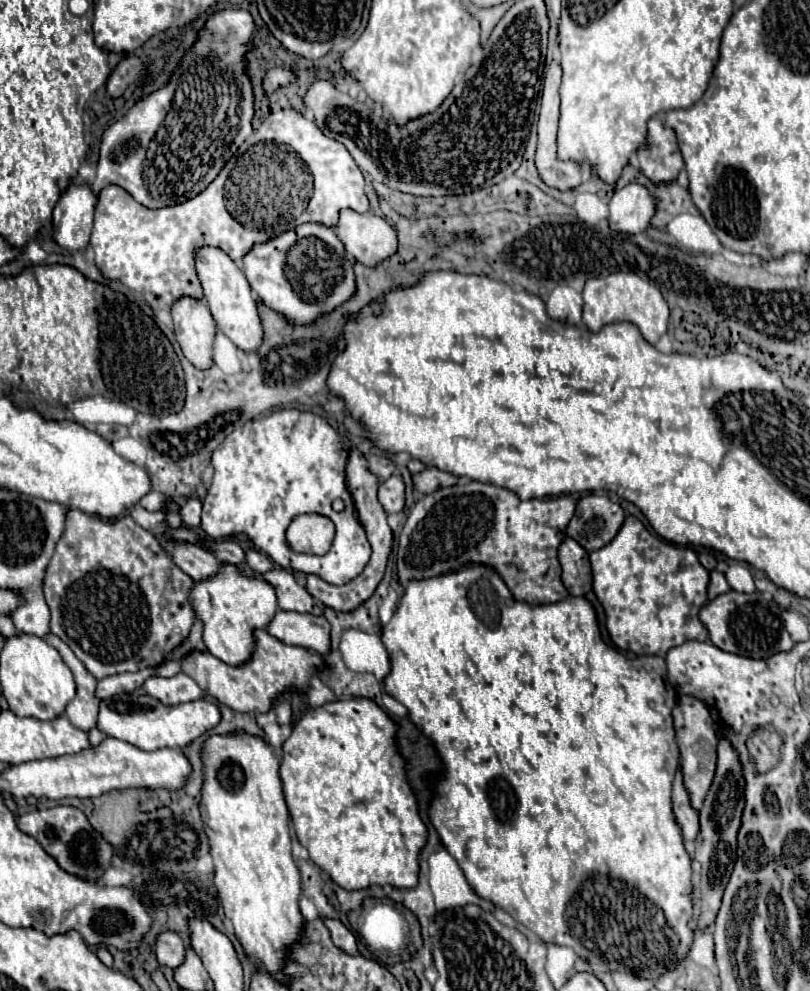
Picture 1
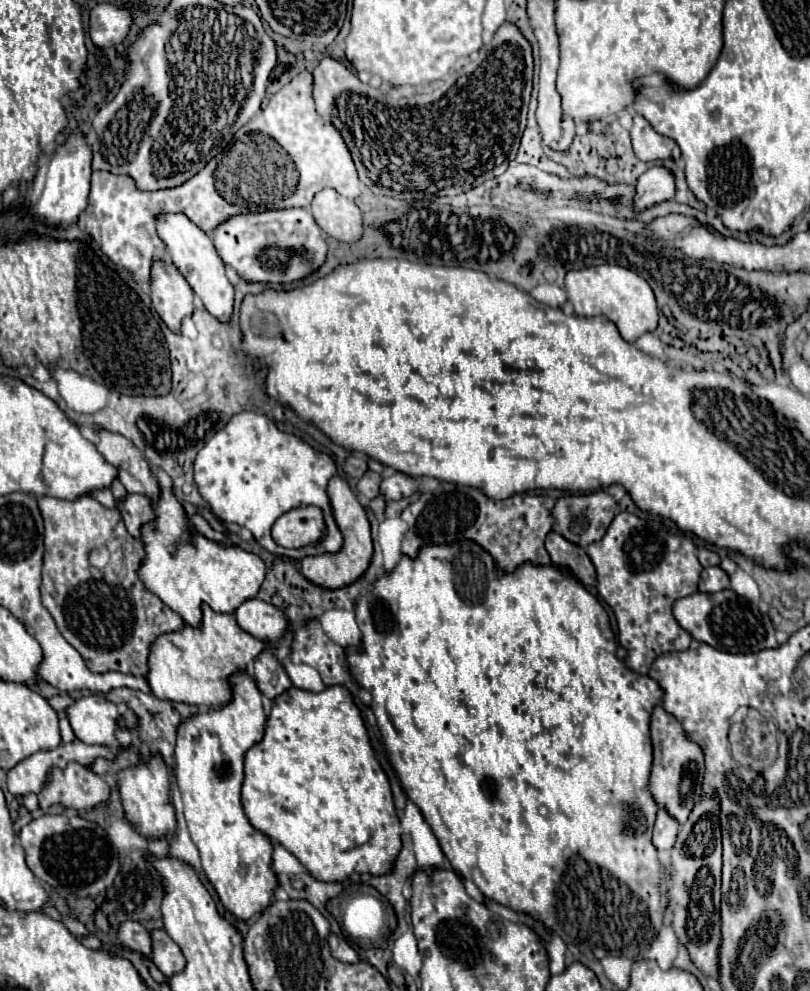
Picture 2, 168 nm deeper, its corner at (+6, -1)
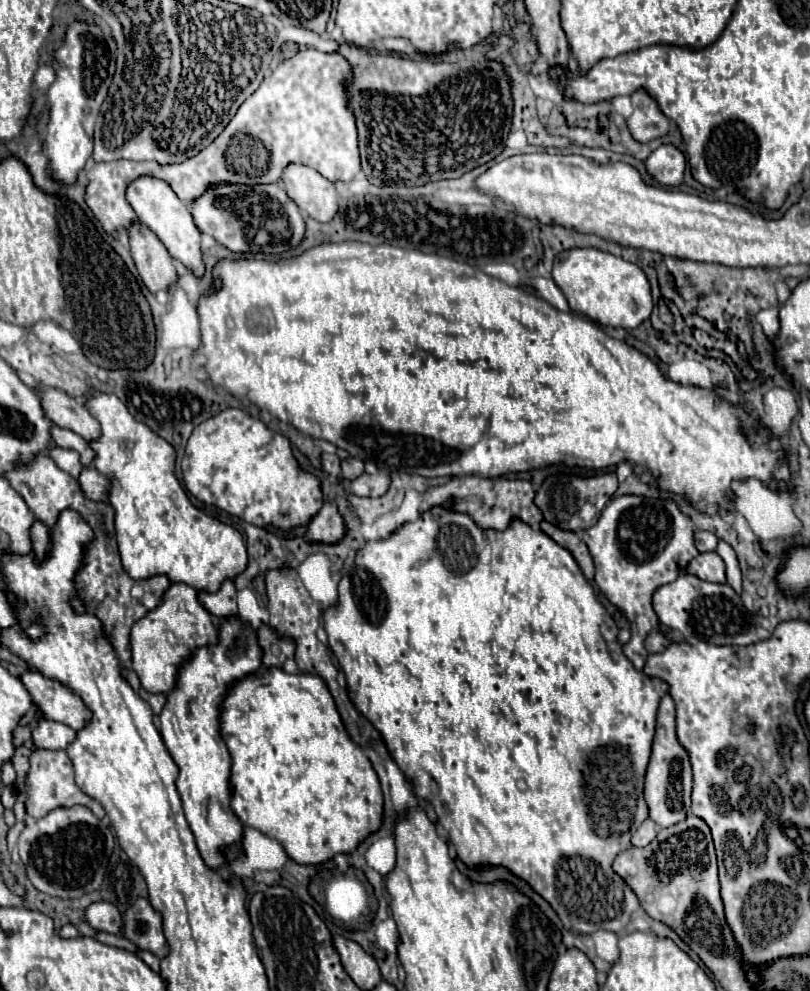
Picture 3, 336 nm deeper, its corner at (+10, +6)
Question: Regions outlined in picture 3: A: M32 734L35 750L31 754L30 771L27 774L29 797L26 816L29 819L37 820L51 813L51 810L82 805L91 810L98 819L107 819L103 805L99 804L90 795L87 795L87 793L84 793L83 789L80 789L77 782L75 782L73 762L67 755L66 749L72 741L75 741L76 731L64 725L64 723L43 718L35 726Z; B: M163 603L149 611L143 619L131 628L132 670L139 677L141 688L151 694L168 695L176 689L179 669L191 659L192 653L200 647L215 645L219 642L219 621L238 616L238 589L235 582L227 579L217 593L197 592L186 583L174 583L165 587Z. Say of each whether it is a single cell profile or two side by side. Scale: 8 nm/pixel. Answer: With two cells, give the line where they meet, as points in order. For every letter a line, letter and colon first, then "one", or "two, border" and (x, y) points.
A: two, border (35, 749), (50, 750), (65, 750)
B: two, border (199, 592), (198, 598), (200, 602), (218, 621)

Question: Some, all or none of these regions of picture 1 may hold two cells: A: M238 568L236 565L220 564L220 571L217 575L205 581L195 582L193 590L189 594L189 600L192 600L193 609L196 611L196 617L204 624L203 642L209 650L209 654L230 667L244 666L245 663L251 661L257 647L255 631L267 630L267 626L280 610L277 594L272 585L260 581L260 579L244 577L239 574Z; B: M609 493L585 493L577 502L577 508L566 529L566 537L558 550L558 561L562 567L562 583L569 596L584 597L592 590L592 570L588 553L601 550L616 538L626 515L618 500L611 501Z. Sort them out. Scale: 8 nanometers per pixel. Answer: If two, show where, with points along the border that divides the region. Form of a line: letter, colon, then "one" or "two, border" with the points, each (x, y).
A: one
B: two, border (566, 537), (568, 536), (576, 540), (588, 552)

